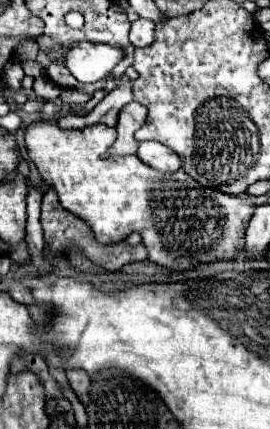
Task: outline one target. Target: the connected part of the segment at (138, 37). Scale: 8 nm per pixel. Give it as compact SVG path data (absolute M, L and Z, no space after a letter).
M138 18L136 22L132 22L130 28L130 42L134 46L148 46L154 40L154 22L150 22L148 18Z

